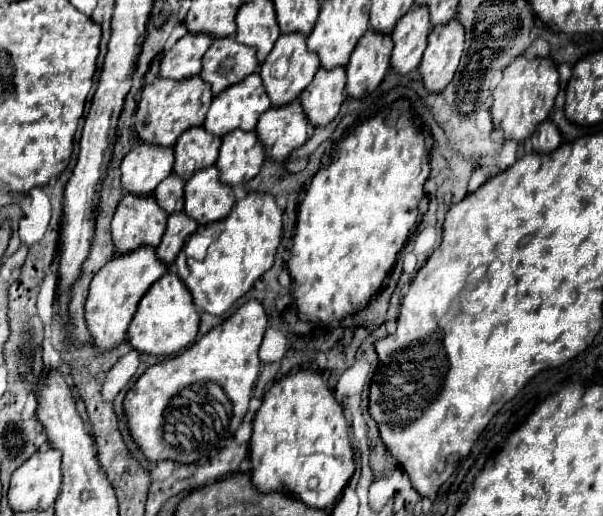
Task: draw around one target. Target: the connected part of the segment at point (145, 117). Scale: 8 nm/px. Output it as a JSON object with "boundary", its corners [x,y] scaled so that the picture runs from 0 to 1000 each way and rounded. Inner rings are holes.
{"boundary":[[[317,147],[307,155],[260,151],[254,163],[240,167],[224,221],[224,252],[237,275],[257,275],[267,283],[290,283],[294,267],[317,244],[337,244],[340,221],[347,213],[353,178],[333,147]]]}

